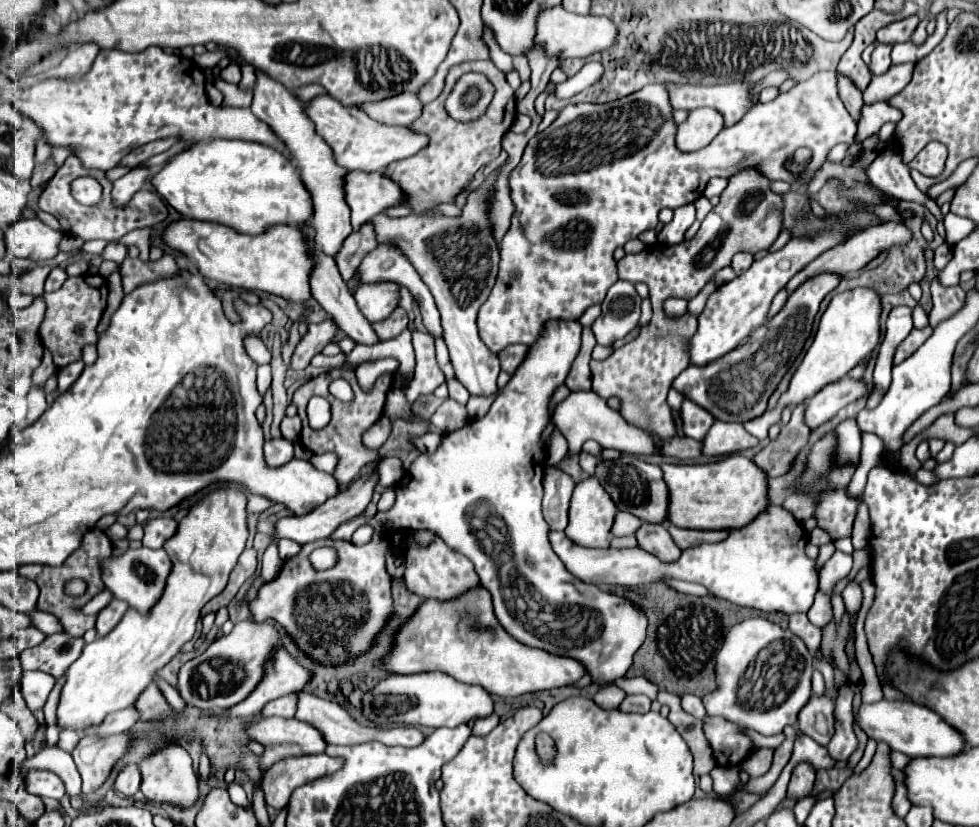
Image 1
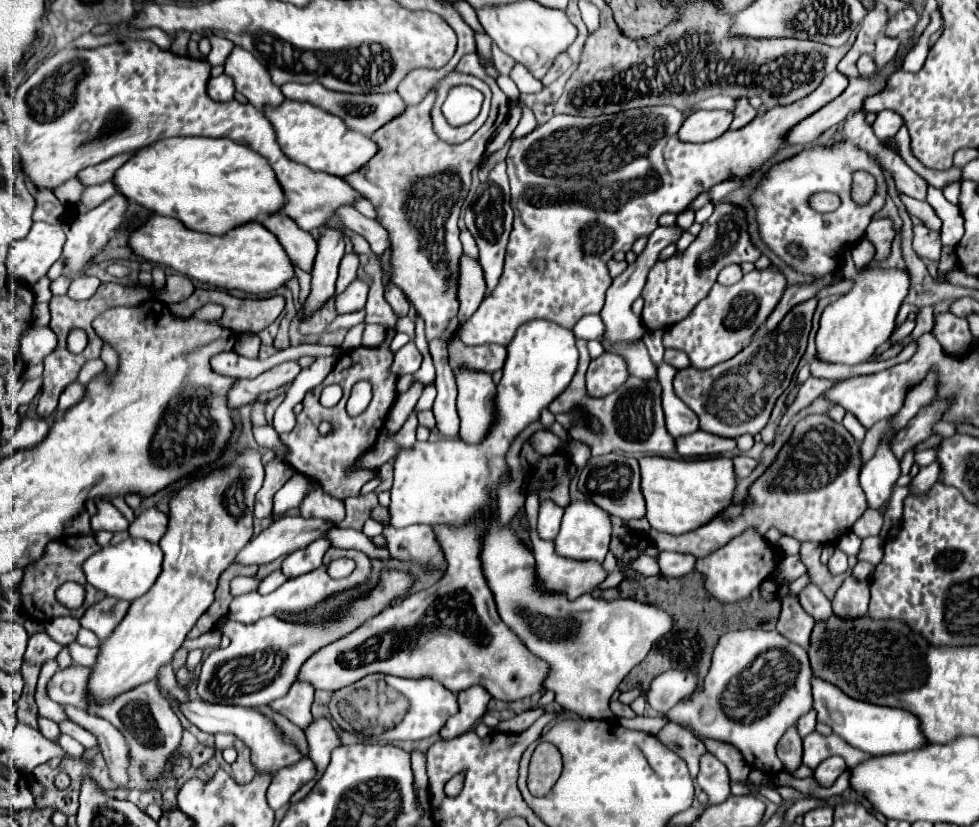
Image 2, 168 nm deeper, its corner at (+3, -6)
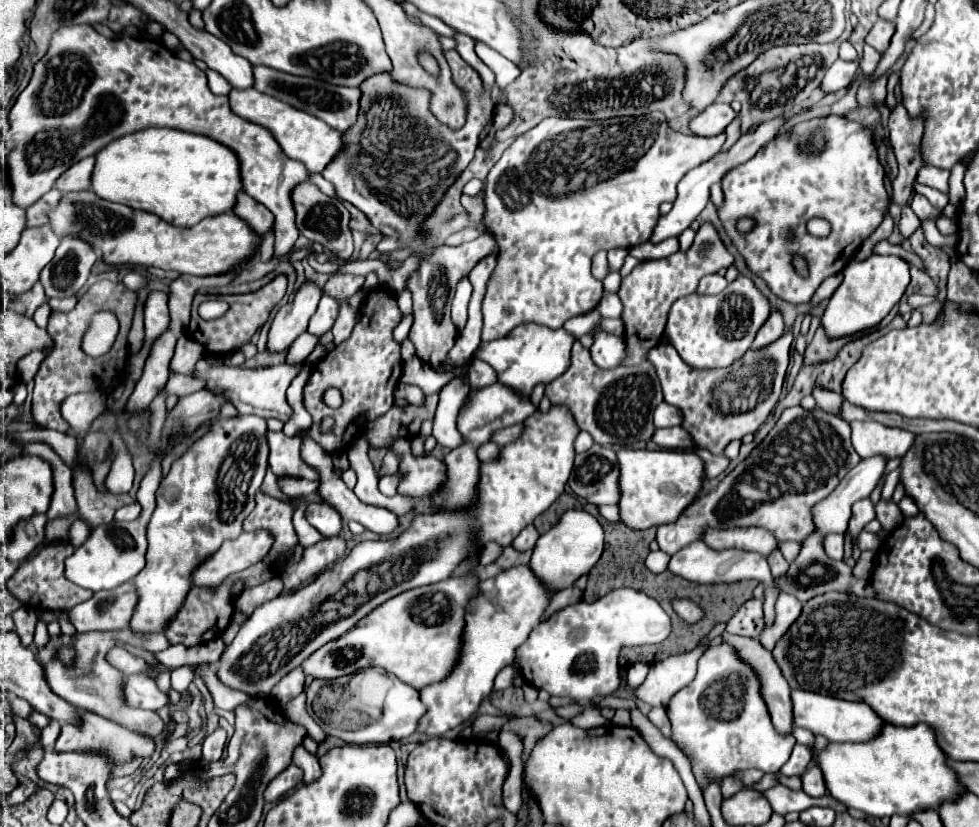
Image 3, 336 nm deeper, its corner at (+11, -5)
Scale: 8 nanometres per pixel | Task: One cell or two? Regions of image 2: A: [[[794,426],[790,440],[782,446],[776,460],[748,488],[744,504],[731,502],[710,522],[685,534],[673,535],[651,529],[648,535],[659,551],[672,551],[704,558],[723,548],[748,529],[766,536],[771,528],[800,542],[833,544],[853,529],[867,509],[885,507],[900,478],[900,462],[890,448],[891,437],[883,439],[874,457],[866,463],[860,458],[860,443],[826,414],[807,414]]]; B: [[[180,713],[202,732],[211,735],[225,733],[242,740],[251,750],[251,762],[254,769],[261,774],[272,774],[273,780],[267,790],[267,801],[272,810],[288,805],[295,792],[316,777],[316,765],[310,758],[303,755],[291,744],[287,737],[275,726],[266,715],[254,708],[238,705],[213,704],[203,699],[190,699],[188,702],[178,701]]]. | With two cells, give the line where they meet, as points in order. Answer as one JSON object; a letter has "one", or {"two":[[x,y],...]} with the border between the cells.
{"A":{"two":[[864,463],[860,468],[858,480],[867,508]]},"B":{"two":[[303,758],[280,768],[272,774]]}}

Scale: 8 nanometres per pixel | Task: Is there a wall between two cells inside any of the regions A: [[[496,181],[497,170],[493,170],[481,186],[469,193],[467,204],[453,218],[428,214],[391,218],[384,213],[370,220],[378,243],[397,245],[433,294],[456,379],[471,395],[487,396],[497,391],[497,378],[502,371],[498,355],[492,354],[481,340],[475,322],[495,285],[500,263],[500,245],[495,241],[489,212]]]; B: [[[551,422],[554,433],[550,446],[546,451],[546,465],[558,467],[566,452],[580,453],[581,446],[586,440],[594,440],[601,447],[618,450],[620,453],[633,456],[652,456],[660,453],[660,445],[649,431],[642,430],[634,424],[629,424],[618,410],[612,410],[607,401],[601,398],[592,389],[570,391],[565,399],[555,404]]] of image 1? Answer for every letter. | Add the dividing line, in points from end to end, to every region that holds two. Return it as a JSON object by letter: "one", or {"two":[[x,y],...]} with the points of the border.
{"A":"one","B":{"two":[[554,430],[566,440],[568,450]]}}

